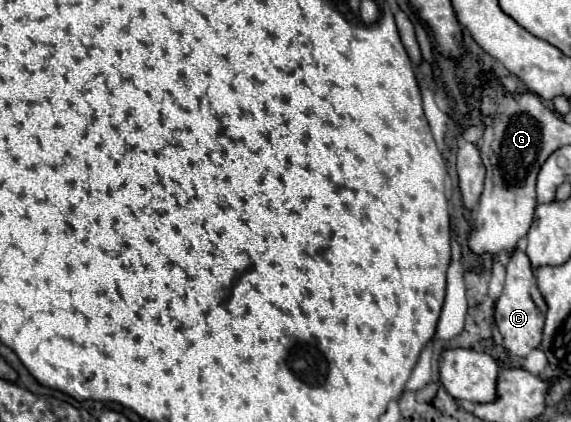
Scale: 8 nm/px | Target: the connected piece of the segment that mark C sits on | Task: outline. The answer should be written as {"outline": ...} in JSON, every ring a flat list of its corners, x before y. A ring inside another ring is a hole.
{"outline":[[516,248,506,266,506,282,504,282,502,296,496,302,496,314,494,314,494,322,502,334,502,346,518,358,526,358,530,350,540,346,542,326,544,326,544,318,546,318,546,300,542,298,542,294,536,286,536,278,534,278,532,270,534,268,532,268,526,252]]}

